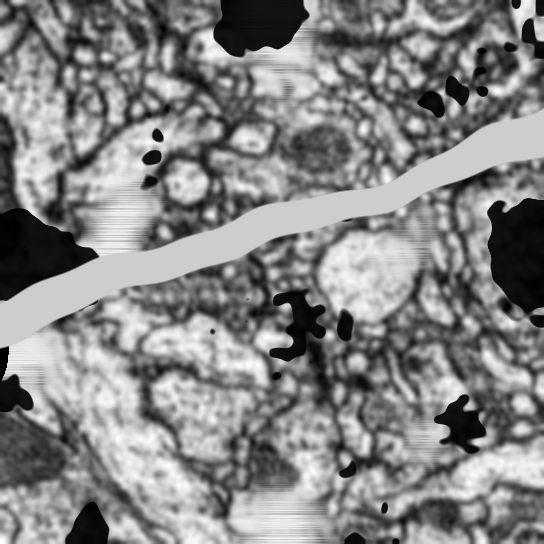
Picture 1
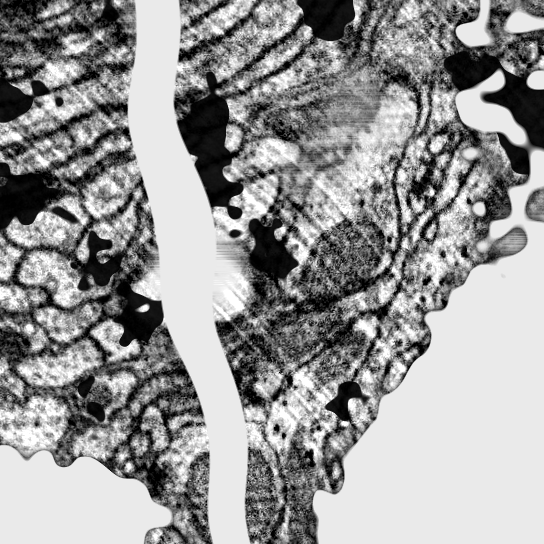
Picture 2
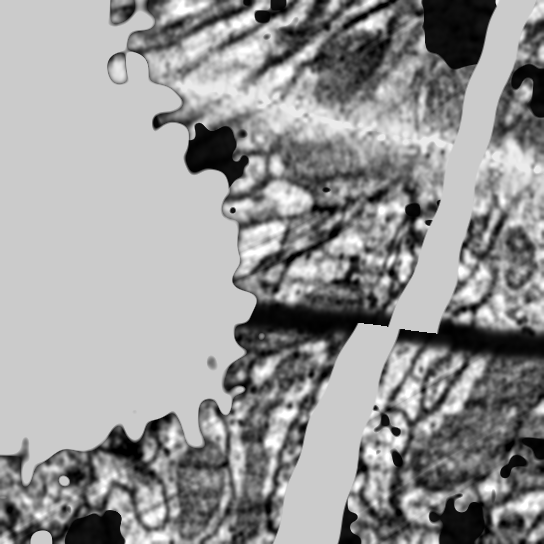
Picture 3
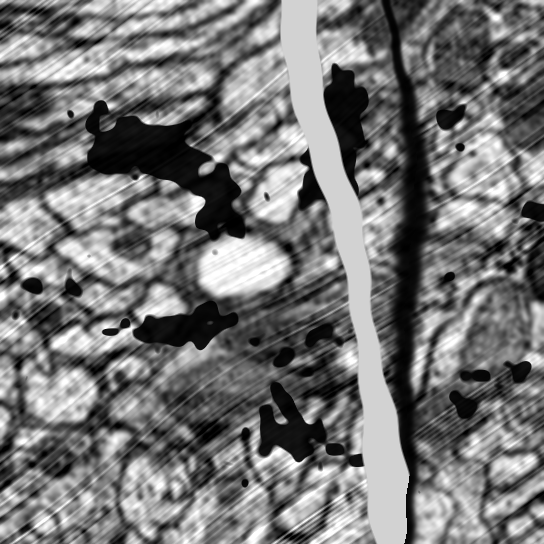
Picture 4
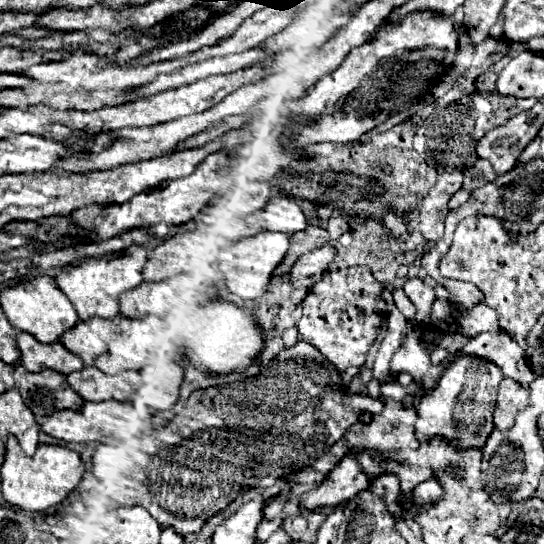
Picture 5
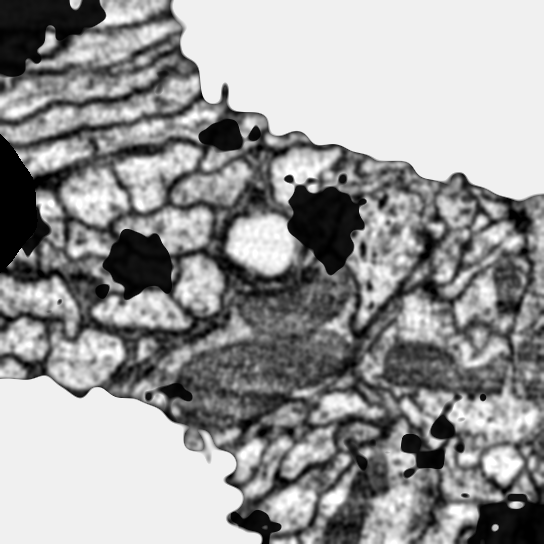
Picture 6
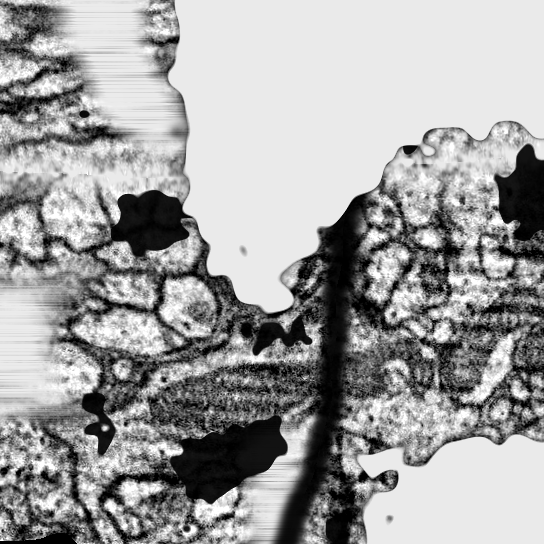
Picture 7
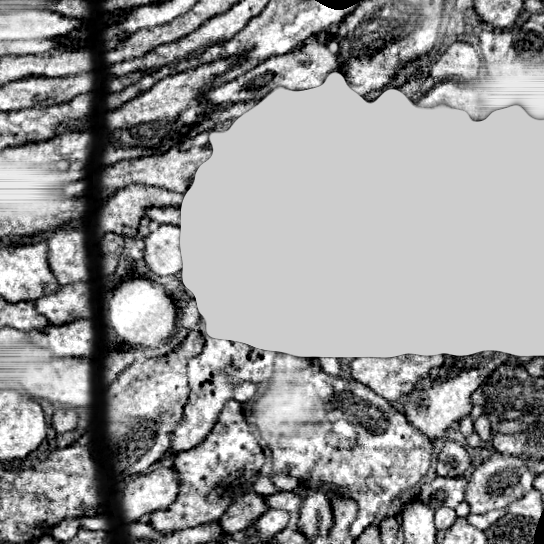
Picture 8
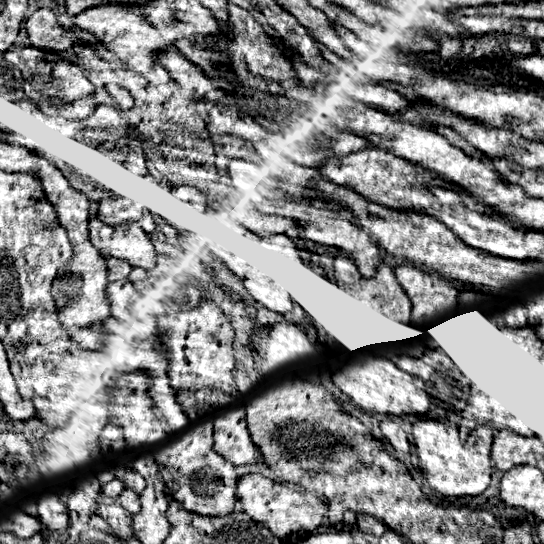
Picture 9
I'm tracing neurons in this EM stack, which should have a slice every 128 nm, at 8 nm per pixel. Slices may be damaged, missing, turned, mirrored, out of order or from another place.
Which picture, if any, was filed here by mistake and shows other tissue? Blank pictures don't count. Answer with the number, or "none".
1

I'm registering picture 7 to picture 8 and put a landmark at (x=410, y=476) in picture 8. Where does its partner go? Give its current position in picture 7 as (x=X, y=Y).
(x=453, y=424)

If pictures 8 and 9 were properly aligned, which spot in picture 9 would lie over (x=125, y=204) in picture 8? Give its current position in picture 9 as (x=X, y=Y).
(x=335, y=214)

